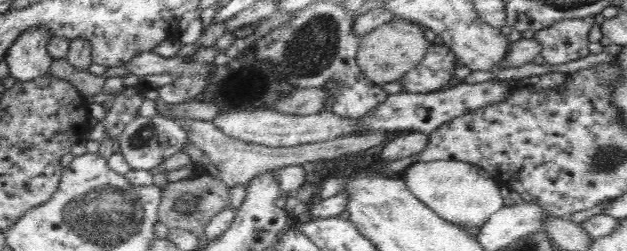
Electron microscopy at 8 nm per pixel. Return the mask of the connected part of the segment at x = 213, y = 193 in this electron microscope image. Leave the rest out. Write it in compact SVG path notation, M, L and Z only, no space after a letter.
M206 171L176 183L168 183L159 205L159 221L168 227L181 228L202 235L212 218L230 205L229 190L222 180L214 178Z

